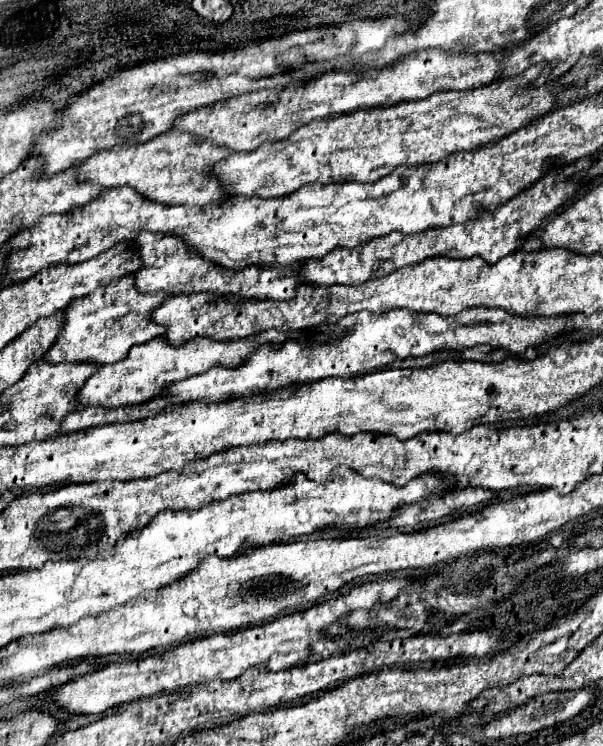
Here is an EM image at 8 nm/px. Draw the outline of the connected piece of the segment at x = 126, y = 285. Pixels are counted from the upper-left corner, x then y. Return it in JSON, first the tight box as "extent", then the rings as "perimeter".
{"extent":[42,276,170,364],"perimeter":[[[124,276],[118,284],[100,286],[96,292],[82,296],[80,300],[72,300],[66,308],[66,324],[56,338],[56,344],[44,354],[42,360],[50,364],[62,362],[96,362],[96,364],[112,364],[124,360],[132,346],[144,344],[156,336],[164,336],[164,326],[158,326],[150,320],[154,308],[170,298],[168,292],[152,292],[142,294],[134,286],[134,276]]]}

